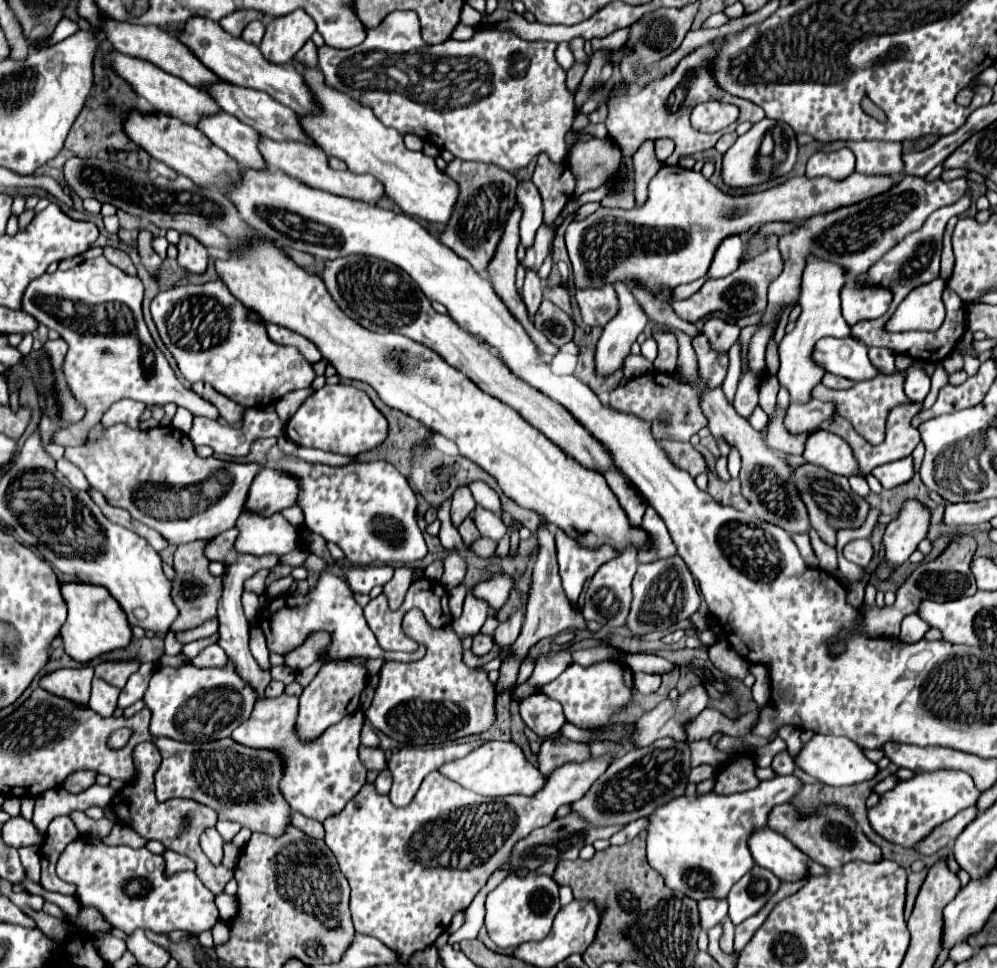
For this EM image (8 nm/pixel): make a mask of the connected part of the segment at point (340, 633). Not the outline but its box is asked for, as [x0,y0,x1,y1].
[259,571,393,661]

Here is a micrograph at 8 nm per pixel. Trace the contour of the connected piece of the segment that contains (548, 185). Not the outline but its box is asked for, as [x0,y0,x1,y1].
[533,155,573,223]

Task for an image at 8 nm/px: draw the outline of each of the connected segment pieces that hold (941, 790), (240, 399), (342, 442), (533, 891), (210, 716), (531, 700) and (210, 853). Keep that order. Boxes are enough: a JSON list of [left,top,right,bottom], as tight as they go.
[[867,771,981,849],[151,281,315,409],[285,385,387,455],[485,873,559,949],[145,661,255,743],[519,695,565,737],[199,827,223,865]]

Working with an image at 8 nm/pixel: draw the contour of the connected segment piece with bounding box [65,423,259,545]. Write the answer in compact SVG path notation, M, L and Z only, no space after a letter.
M97 423L83 445L65 449L65 459L81 467L89 485L101 491L107 503L129 511L135 521L159 531L173 545L213 539L219 531L235 527L251 481L259 473L255 463L241 465L199 457L191 439L177 429L155 427L141 431L123 423L107 429Z

